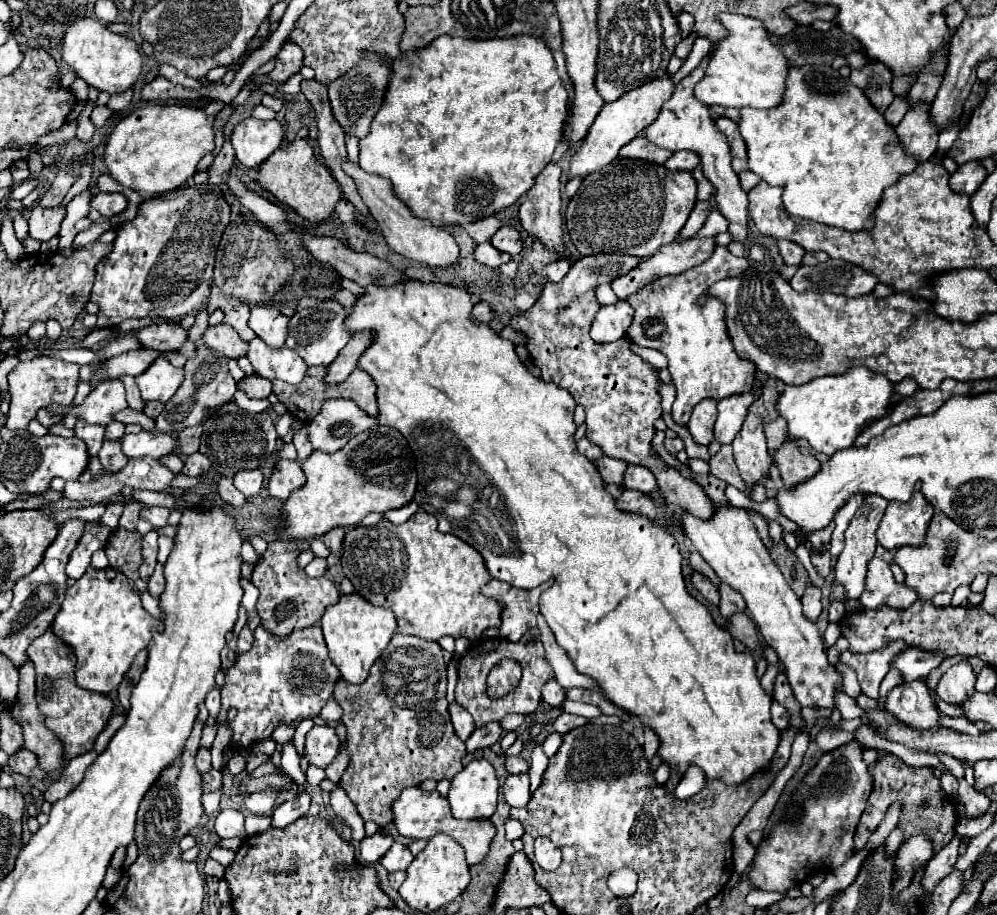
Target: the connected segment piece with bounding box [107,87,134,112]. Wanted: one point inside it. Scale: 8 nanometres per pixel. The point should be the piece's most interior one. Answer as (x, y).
(118, 102)

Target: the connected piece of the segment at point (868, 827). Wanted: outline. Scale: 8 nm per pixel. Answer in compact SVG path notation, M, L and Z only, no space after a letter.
M886 754L882 758L878 758L876 764L868 766L868 774L872 776L874 788L866 802L866 810L862 812L862 820L860 820L856 836L854 836L856 850L862 850L868 846L872 834L878 830L880 822L884 820L884 816L888 814L888 808L894 802L902 802L900 822L896 828L900 828L904 832L904 842L908 842L918 830L922 830L922 832L926 832L928 840L932 840L934 854L938 854L954 838L954 834L956 834L954 828L958 824L956 804L954 804L954 800L950 800L950 796L946 796L946 792L940 786L940 780L932 774L932 768L910 768L898 756Z

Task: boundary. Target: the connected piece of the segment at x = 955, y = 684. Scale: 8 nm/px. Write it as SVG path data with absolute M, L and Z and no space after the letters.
M968 662L954 664L938 682L938 696L948 704L962 704L974 692L976 674Z

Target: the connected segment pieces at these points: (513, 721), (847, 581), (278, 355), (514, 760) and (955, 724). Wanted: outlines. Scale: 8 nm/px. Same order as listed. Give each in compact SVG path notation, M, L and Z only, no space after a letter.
M508 714L506 718L502 718L502 722L500 722L500 724L504 726L504 730L506 730L506 732L510 732L510 730L516 730L524 720L526 720L526 716L524 716L524 714Z
M876 494L864 496L864 504L856 510L850 526L844 532L844 550L838 556L836 566L834 566L834 582L844 588L844 600L858 600L860 594L864 592L864 582L866 582L866 572L868 572L866 566L874 556L876 530L878 530L882 516L884 516L886 506L888 506L888 500L882 496L876 496Z
M254 338L250 342L246 358L252 362L258 376L268 380L284 380L288 384L298 384L304 378L306 364L300 356L292 354L286 346L280 350L272 350L270 346L264 346L260 338Z
M508 756L506 770L508 770L508 774L524 774L528 770L528 762L522 756Z
M940 714L940 723L945 727L951 727L954 728L955 730L972 734L972 736L977 736L981 732L980 730L978 730L978 728L976 728L976 726L974 726L974 724L972 724L972 722L969 722L969 720L966 718L961 717L952 718Z

